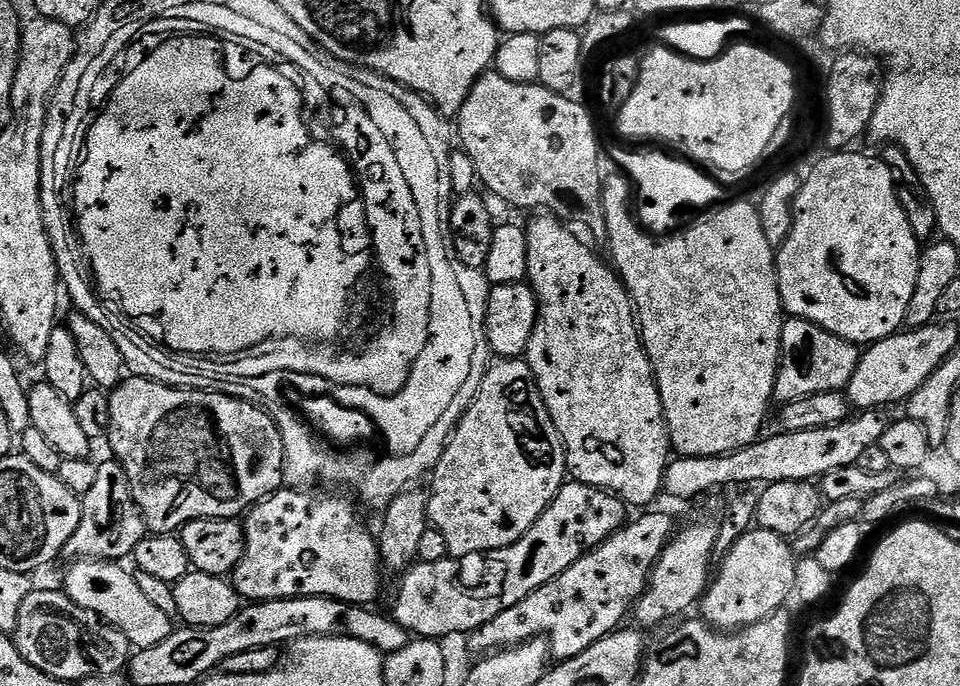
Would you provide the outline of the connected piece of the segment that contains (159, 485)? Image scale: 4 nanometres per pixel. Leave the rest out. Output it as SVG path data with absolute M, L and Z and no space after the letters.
M133 375L111 389L108 401L110 426L106 444L112 447L111 455L122 466L130 482L132 497L149 533L167 536L179 533L195 520L243 517L265 496L273 496L285 487L282 434L274 418L270 418L259 404L238 400L221 392L171 388L169 384Z

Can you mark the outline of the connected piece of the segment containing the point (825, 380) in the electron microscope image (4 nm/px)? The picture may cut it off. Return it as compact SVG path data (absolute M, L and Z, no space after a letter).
M785 319L780 347L780 373L776 376L775 399L780 402L803 400L823 392L847 389L860 361L861 349L849 340L830 334L808 320Z

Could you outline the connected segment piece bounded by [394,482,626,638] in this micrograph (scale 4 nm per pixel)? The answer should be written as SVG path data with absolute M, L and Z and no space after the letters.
M565 482L550 506L546 506L538 522L534 522L534 526L530 526L530 530L526 530L526 534L522 534L518 542L489 552L475 552L433 564L417 562L411 565L399 577L400 589L396 592L394 619L416 638L441 638L440 636L456 636L459 632L477 632L482 626L486 626L486 622L502 614L502 610L510 610L510 606L522 602L535 588L546 586L546 582L558 578L558 574L574 566L578 558L582 558L598 545L605 544L615 532L625 527L624 511L624 501L612 495L611 491L589 484Z

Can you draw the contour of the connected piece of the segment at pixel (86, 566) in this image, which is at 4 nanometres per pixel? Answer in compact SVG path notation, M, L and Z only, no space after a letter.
M77 559L68 568L68 573L64 576L64 584L62 590L67 596L78 606L82 606L82 610L90 610L96 616L112 628L116 628L122 634L126 634L126 638L132 643L133 649L139 650L149 648L150 646L158 646L158 642L166 642L166 638L174 631L173 617L162 614L162 610L158 610L158 606L154 606L150 602L150 598L146 598L146 594L142 594L141 588L138 586L135 575L124 569L125 565L120 562L111 560L81 560Z

